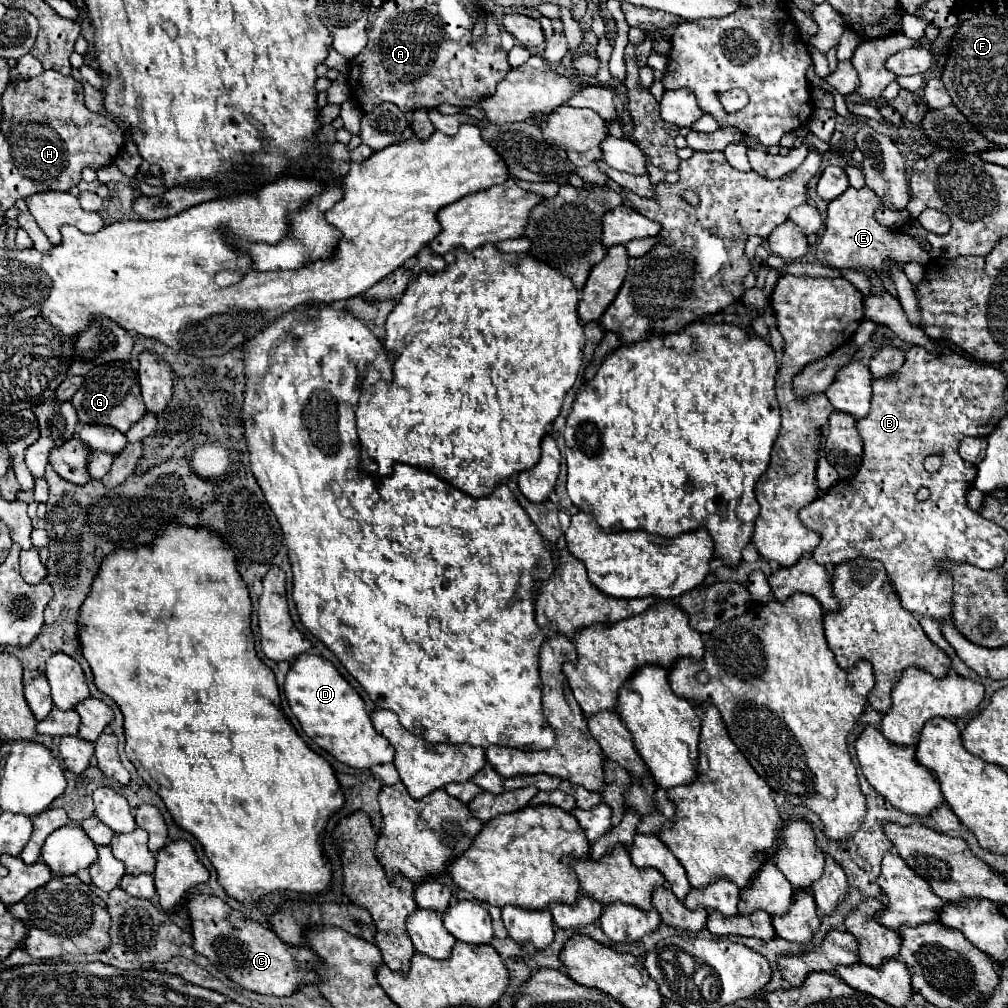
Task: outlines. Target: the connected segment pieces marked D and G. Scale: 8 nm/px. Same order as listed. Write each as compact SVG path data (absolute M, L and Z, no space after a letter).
M314 654L298 656L286 676L284 690L290 710L298 718L302 730L338 762L344 762L350 768L370 770L376 764L394 760L394 748L374 730L364 700L330 660Z
M108 362L94 366L86 376L82 388L72 396L72 404L78 414L80 424L94 424L94 426L112 426L120 432L128 432L132 424L146 416L146 406L140 396L140 384L136 378L136 370L130 362Z

